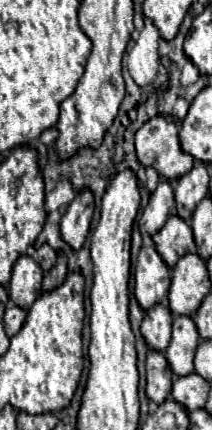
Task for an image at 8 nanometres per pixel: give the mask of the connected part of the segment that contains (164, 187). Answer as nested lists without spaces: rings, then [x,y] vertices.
[[[160,181],[156,191],[150,195],[150,203],[146,205],[138,227],[142,235],[154,235],[164,227],[164,221],[172,215],[170,211],[174,209],[174,191],[168,181]]]

